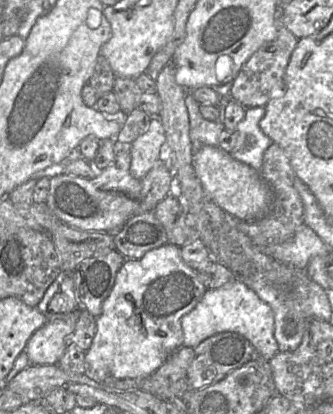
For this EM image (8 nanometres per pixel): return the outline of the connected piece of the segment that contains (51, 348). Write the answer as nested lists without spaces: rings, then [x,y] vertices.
[[[55,320],[35,331],[24,350],[31,365],[57,364],[70,344],[75,324],[73,320]]]

